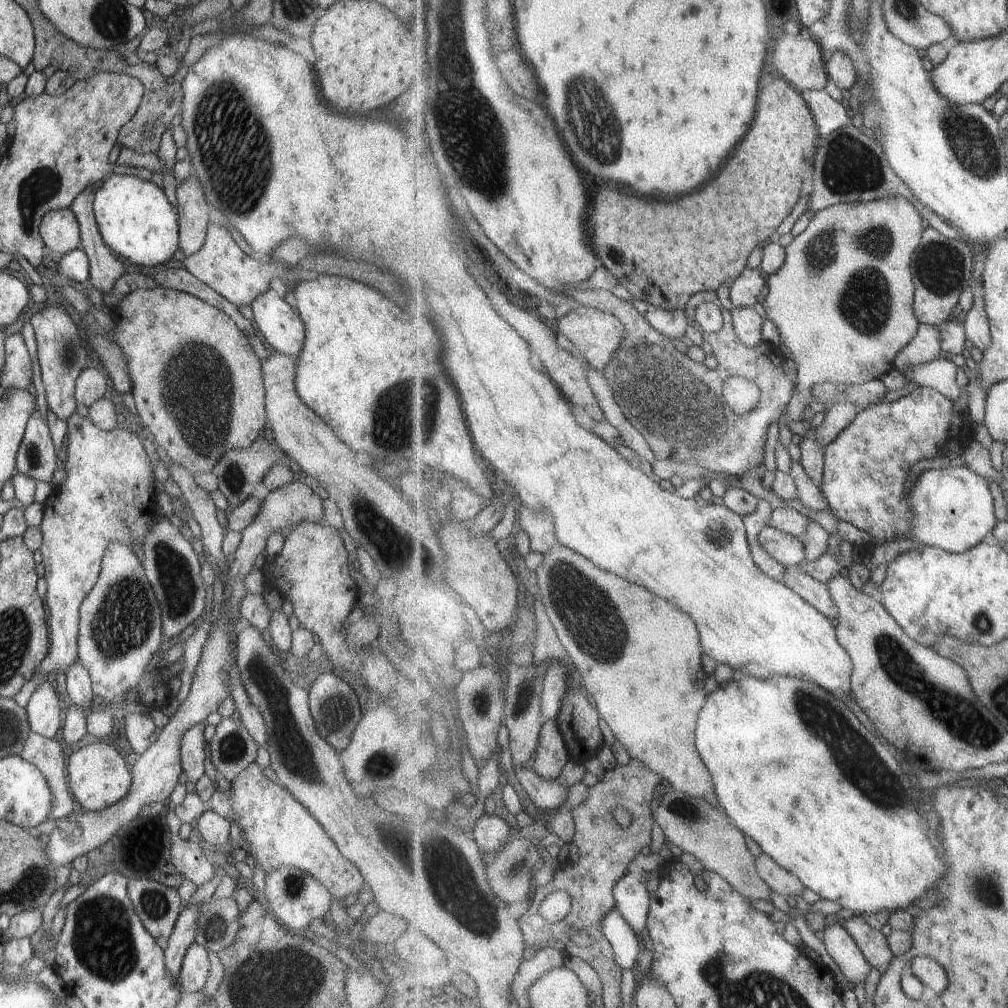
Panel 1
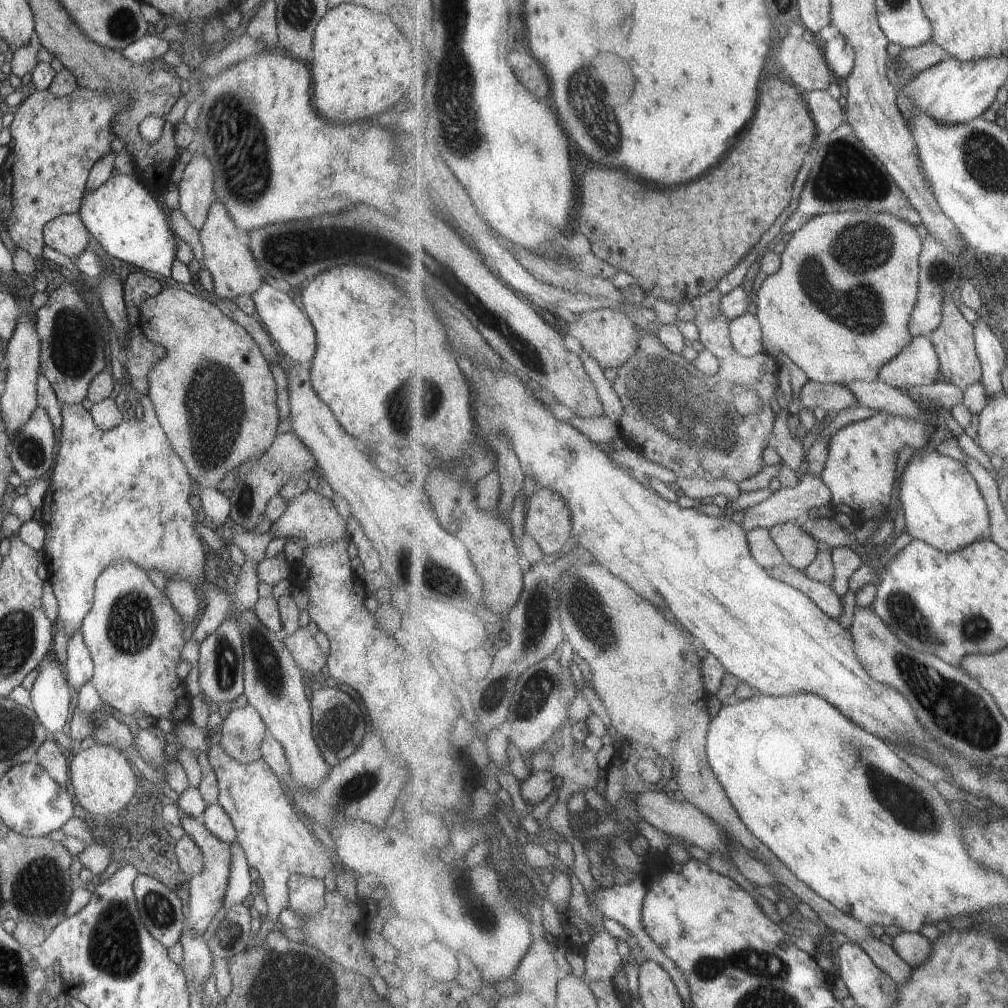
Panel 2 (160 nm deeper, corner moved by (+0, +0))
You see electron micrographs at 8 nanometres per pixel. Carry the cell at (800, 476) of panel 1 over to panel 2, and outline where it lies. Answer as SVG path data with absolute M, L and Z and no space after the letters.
M783 408L779 418L779 426L775 426L775 439L772 444L777 449L777 454L781 458L781 462L789 465L794 471L799 470L803 466L803 459L806 458L803 452L803 443L793 438L792 432L788 425L789 410Z

